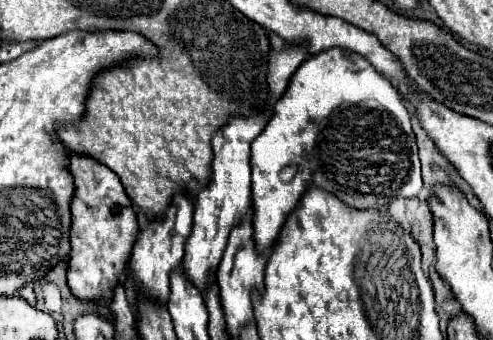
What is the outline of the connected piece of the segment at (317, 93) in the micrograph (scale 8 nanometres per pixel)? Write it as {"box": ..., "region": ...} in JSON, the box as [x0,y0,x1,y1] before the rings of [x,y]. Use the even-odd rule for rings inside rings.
{"box":[250,48,422,254],"region":[[[328,48],[312,54],[302,62],[302,66],[298,66],[288,82],[286,92],[274,106],[274,116],[268,120],[262,134],[252,142],[250,168],[254,244],[260,254],[266,254],[274,248],[288,214],[298,206],[304,190],[312,186],[334,194],[346,206],[356,210],[378,210],[390,204],[394,198],[410,200],[422,190],[416,136],[400,94],[374,70],[366,58],[342,48]],[[282,166],[296,168],[296,178],[290,184],[282,184],[278,178]]]}

